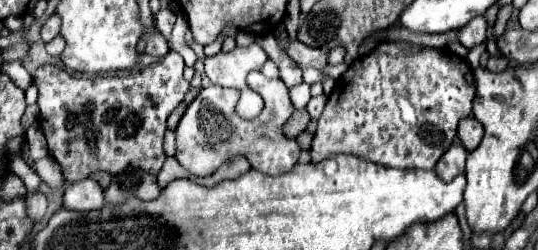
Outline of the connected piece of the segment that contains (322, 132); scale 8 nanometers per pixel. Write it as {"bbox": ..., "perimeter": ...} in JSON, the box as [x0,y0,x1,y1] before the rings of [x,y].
{"bbox":[313,42,475,170],"perimeter":[[[381,42],[337,80],[313,136],[313,162],[333,154],[355,154],[391,168],[431,170],[453,144],[459,120],[471,116],[473,98],[475,76],[465,58],[409,42]]]}

